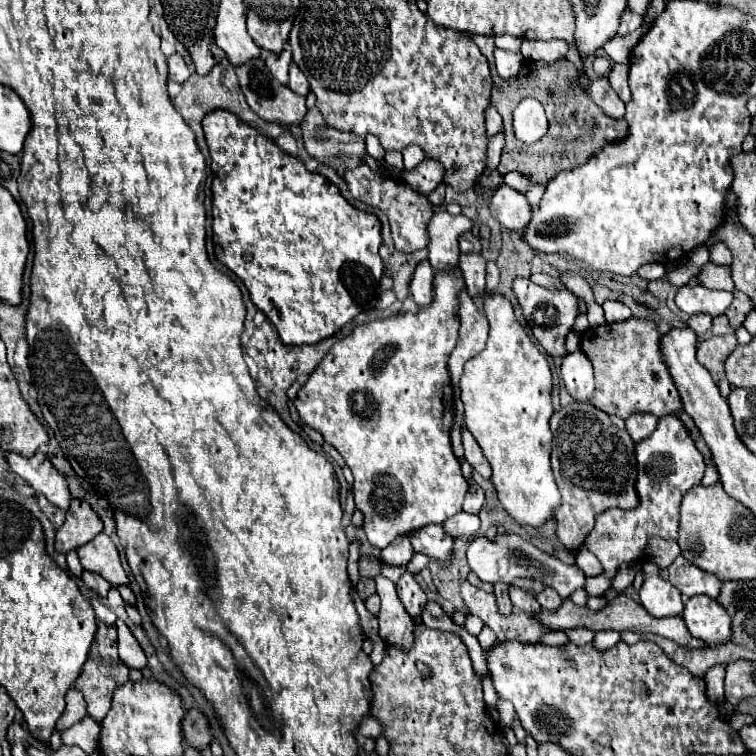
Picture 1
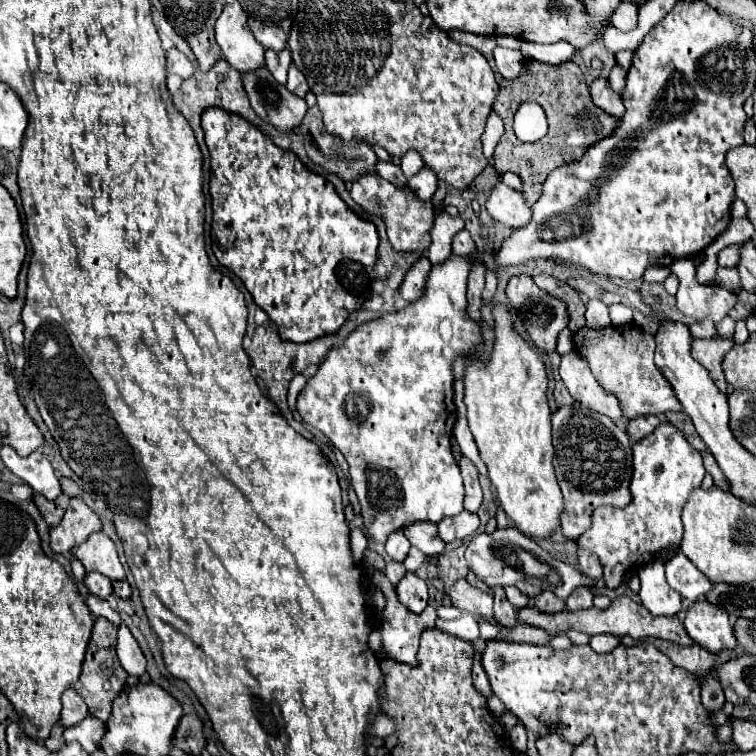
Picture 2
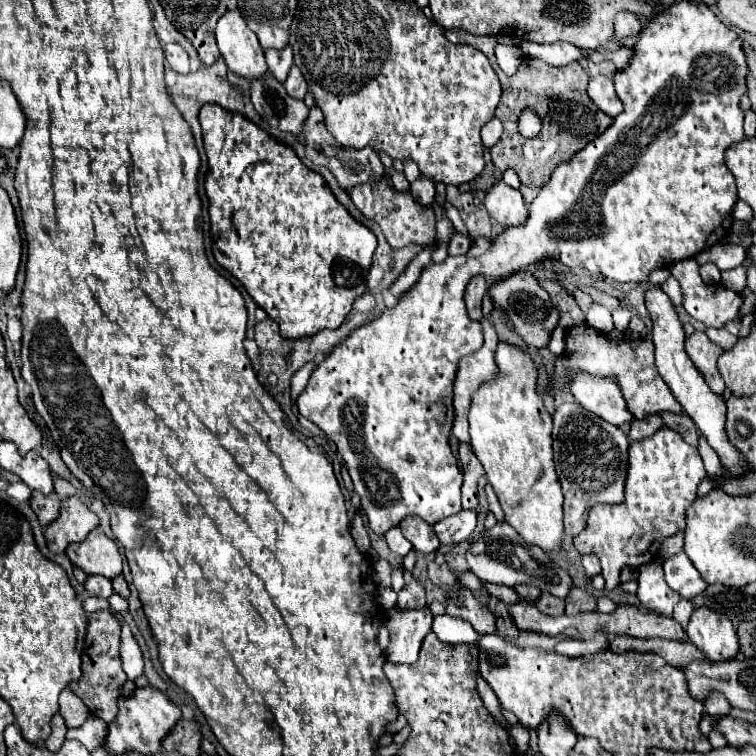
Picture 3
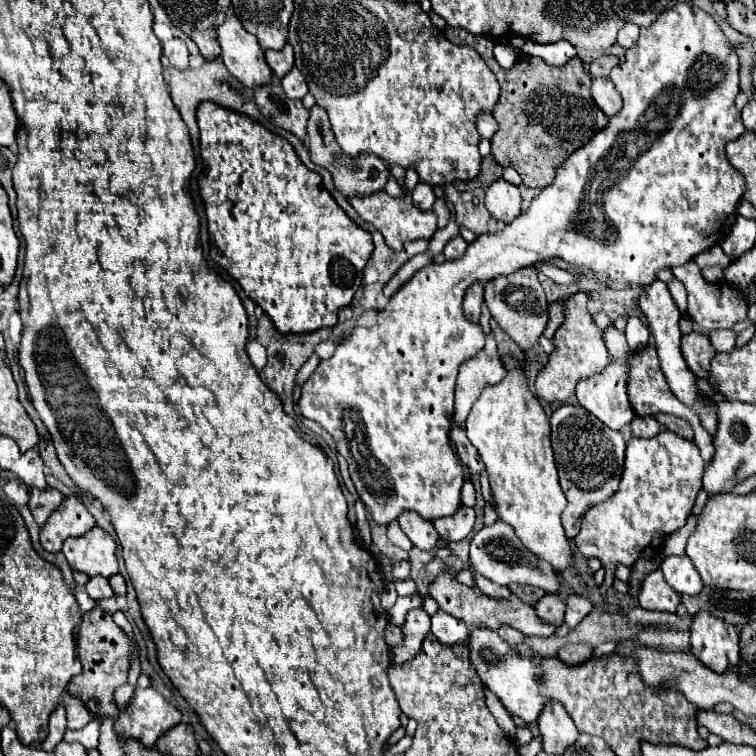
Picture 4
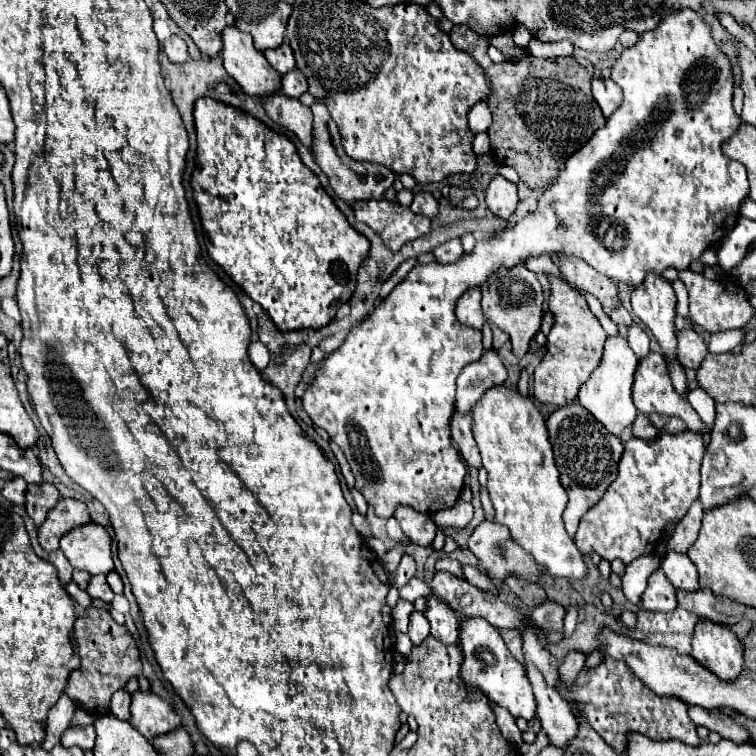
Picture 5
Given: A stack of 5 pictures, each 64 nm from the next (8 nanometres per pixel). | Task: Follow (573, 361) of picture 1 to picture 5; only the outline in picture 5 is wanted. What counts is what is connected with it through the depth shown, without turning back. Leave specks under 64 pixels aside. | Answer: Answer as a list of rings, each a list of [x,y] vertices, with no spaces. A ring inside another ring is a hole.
[[[620,334],[614,338],[608,338],[604,344],[604,356],[598,368],[592,372],[590,380],[578,392],[580,404],[614,436],[620,436],[626,426],[632,426],[638,414],[636,406],[632,404],[632,380],[634,380],[636,364],[638,364],[636,354]]]

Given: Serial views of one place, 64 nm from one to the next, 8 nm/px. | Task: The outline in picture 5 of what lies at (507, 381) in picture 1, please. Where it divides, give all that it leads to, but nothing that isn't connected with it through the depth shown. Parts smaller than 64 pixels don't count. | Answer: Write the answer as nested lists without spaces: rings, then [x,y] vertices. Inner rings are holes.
[[[498,386],[486,390],[480,402],[472,408],[472,416],[482,466],[488,472],[486,488],[496,510],[494,522],[506,526],[512,540],[520,544],[552,578],[584,580],[588,566],[584,554],[564,530],[562,512],[568,494],[560,484],[546,422],[538,406],[532,398],[522,398],[518,390]]]

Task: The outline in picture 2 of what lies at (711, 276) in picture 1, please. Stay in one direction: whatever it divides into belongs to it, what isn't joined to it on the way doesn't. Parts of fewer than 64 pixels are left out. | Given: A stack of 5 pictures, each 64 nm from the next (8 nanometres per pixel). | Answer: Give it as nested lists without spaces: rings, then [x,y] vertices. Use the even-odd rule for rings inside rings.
[[[718,268],[714,284],[730,290],[730,292],[740,292],[740,274],[736,268]]]

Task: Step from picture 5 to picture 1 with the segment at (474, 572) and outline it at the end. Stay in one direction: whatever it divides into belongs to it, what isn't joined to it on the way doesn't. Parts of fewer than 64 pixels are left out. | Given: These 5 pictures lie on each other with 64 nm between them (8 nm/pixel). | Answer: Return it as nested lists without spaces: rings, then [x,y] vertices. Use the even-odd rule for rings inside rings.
[[[510,586],[508,592],[510,592],[510,600],[514,604],[514,610],[526,612],[526,614],[540,612],[540,604],[536,602],[536,598],[530,592],[524,592],[524,590],[516,588],[516,586]]]

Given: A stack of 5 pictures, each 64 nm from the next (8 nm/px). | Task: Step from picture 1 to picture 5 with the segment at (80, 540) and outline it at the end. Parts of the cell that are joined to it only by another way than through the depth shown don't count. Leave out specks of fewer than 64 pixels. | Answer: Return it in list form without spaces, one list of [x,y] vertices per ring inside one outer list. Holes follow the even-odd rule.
[[[62,498],[58,500],[56,508],[48,512],[44,524],[38,528],[38,542],[46,552],[54,552],[60,548],[58,542],[68,530],[86,522],[90,522],[86,504],[76,498]]]

